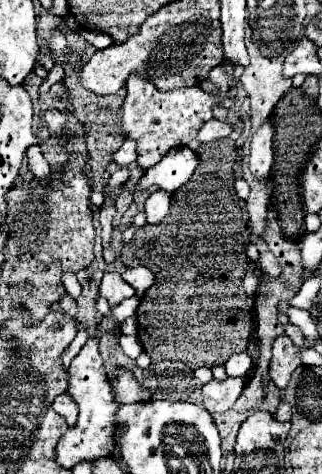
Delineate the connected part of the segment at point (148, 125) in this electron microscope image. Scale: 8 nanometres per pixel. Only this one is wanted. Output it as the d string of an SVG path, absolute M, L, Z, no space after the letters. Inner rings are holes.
M223 65L213 67L207 75L207 81L215 85L215 91L207 93L199 85L173 89L173 91L157 91L149 81L131 77L127 81L127 97L119 107L121 123L119 135L123 139L133 139L137 143L137 165L147 171L157 165L173 147L185 147L197 139L199 129L213 119L213 107L221 105L229 97L229 79Z

